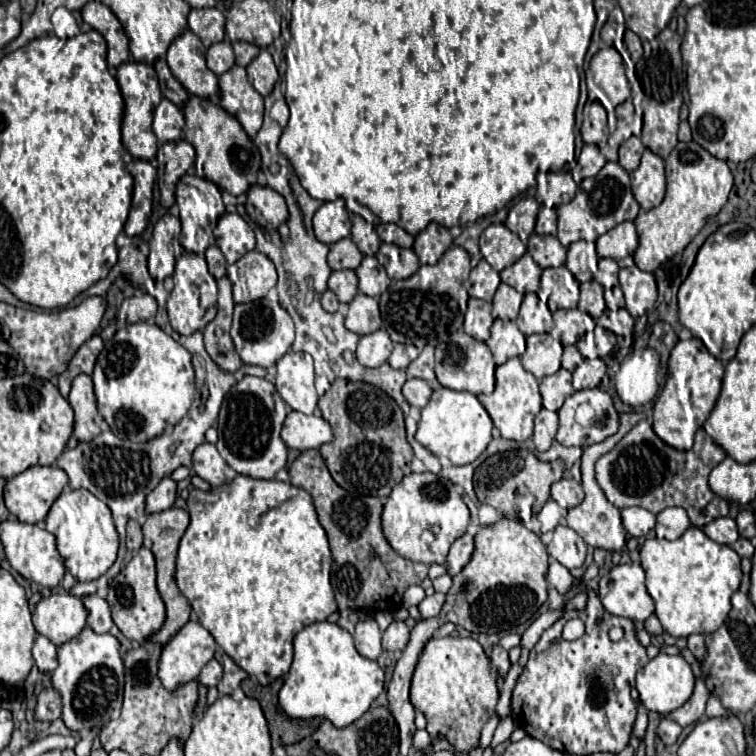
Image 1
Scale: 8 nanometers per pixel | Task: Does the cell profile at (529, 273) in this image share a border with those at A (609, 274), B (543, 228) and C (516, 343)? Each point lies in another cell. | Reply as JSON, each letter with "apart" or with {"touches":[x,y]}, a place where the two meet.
{"A":"apart","B":"apart","C":"apart"}

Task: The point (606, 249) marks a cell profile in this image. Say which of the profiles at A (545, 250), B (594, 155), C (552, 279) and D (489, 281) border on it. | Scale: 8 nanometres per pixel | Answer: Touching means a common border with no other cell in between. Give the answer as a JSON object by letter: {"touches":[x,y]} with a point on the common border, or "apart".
{"A":"apart","B":"apart","C":"apart","D":"apart"}

